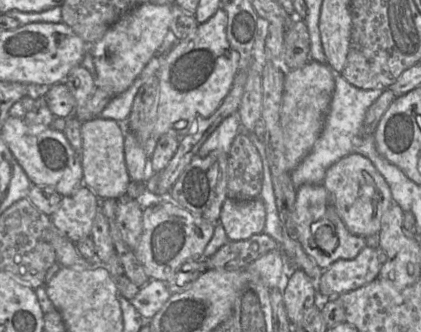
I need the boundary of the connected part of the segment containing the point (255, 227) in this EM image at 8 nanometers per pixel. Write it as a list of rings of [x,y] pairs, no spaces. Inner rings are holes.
[[[261,197],[247,201],[226,198],[220,213],[229,241],[247,240],[264,232],[266,222],[265,205]]]

